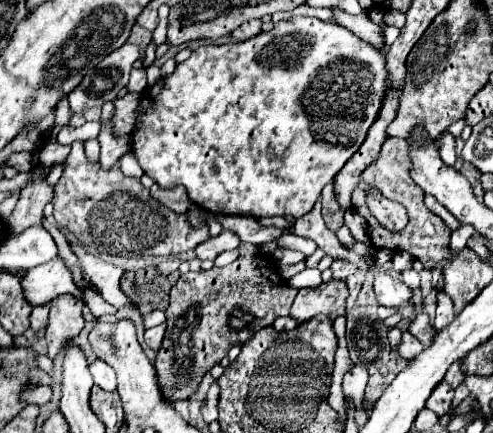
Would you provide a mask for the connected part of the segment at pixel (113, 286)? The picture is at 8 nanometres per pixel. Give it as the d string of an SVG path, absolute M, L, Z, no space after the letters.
M70 242L72 252L78 256L80 266L84 270L84 276L88 278L88 282L104 296L104 300L116 308L122 306L130 306L132 302L128 300L128 296L122 292L120 288L120 276L122 276L122 268L110 262L104 262L92 254L88 254L80 244L72 244Z

